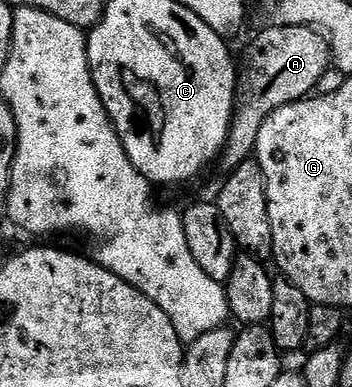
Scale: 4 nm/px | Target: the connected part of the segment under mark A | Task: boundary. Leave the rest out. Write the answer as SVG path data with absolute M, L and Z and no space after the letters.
M270 26L247 48L243 56L243 64L238 65L237 79L235 82L235 109L231 115L231 129L227 131L227 143L221 153L221 161L227 170L234 170L241 164L246 164L252 159L257 138L261 134L261 126L270 116L288 106L295 106L302 96L310 97L319 79L323 76L327 64L329 68L329 45L320 33L311 28L285 28Z

